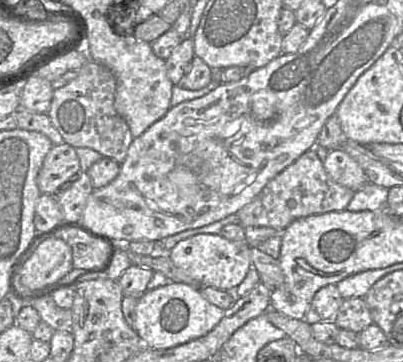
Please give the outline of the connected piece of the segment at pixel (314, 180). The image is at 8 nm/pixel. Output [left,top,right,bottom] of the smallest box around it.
[236,148,354,239]

